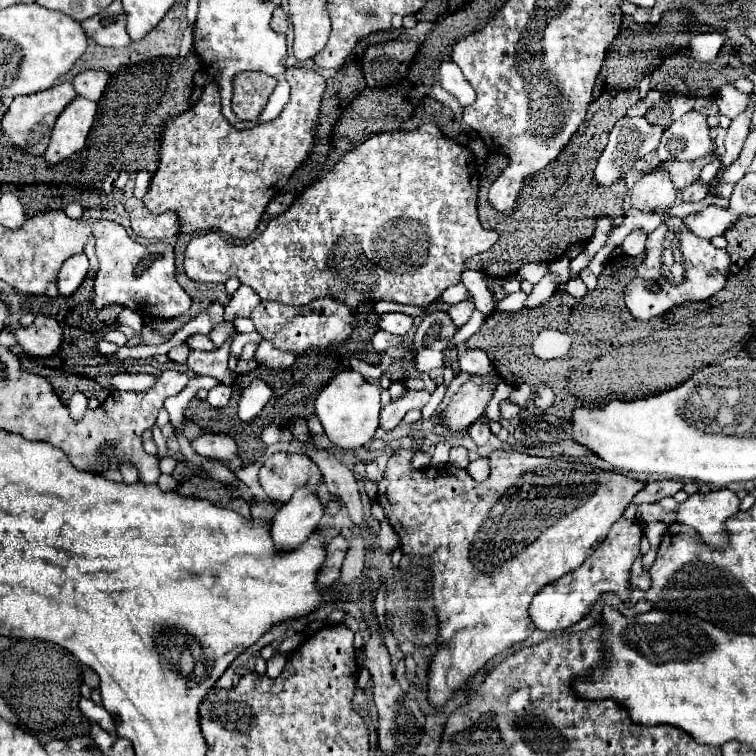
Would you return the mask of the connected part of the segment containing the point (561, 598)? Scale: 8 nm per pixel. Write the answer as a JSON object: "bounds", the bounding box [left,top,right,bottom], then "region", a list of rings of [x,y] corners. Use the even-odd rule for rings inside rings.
{"bounds":[530,518,644,632],"region":[[[620,518],[596,548],[596,552],[584,560],[582,566],[568,572],[556,582],[544,586],[530,604],[530,618],[538,630],[562,632],[580,622],[590,608],[602,598],[602,594],[616,594],[622,602],[630,600],[630,568],[640,554],[640,540],[644,536],[644,524],[640,520]]]}

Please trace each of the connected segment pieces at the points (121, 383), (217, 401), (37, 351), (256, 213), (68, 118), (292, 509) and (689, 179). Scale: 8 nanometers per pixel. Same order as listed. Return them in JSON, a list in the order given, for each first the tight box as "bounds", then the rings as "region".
[{"bounds":[110,372,156,392],"region":[[[116,372],[112,378],[110,390],[112,392],[142,392],[154,386],[156,378],[152,374],[130,374],[130,372]]]},{"bounds":[206,384,232,408],"region":[[[220,384],[220,386],[216,386],[216,388],[212,388],[212,390],[208,392],[208,398],[206,398],[206,400],[208,400],[214,408],[224,408],[224,406],[228,406],[230,396],[232,396],[232,388]]]},{"bounds":[16,314,62,356],"region":[[[44,314],[34,318],[34,324],[26,328],[18,328],[16,332],[18,344],[30,356],[56,356],[62,346],[62,328],[60,324]]]},{"bounds":[142,66,326,238],"region":[[[292,66],[286,68],[286,80],[290,84],[288,106],[272,122],[258,124],[254,128],[238,130],[220,112],[220,90],[210,82],[204,86],[200,100],[186,112],[164,122],[164,130],[156,136],[160,142],[158,170],[150,182],[150,190],[142,198],[152,214],[174,212],[178,216],[178,232],[192,234],[204,230],[222,230],[234,238],[248,238],[276,192],[288,182],[294,170],[308,158],[314,148],[316,126],[320,116],[320,102],[326,88],[326,80],[312,68]]]},{"bounds":[44,96,96,164],"region":[[[76,96],[58,116],[44,158],[50,164],[58,164],[60,160],[72,156],[74,152],[80,152],[94,122],[94,116],[96,116],[96,102]]]},{"bounds":[272,488,324,550],"region":[[[304,488],[296,490],[290,502],[286,502],[274,516],[272,538],[276,540],[276,546],[292,550],[294,546],[306,542],[308,536],[318,528],[322,514],[324,508],[318,492]]]},{"bounds":[660,152,716,190],"region":[[[716,152],[708,154],[708,158],[700,158],[700,160],[692,160],[692,162],[662,162],[660,168],[668,170],[672,176],[672,182],[678,190],[684,190],[686,186],[694,184],[700,176],[700,170],[704,168],[704,164],[716,160]]]}]

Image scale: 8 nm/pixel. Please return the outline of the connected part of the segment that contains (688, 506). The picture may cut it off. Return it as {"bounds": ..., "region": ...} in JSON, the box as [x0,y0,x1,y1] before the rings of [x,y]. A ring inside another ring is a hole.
{"bounds":[676,488,740,548],"region":[[[722,488],[716,492],[696,492],[676,510],[676,522],[700,530],[700,536],[706,544],[722,548],[728,544],[724,524],[730,516],[738,514],[740,500],[734,492]]]}

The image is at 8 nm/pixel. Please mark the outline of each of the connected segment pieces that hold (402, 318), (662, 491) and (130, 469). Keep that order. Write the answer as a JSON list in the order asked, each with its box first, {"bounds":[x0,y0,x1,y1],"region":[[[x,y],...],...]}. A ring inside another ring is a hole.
[{"bounds":[378,314,414,334],"region":[[[382,314],[378,326],[390,334],[408,334],[414,326],[414,318],[406,314]]]},{"bounds":[634,480,684,504],"region":[[[654,480],[650,484],[646,484],[636,496],[634,496],[634,504],[644,504],[644,502],[658,502],[666,496],[674,496],[678,490],[682,490],[684,482],[682,480]]]},{"bounds":[118,462,138,484],"region":[[[122,462],[118,466],[118,470],[120,470],[120,474],[122,474],[122,478],[124,478],[126,484],[134,484],[138,480],[138,472],[136,472],[136,468],[130,462]]]}]

